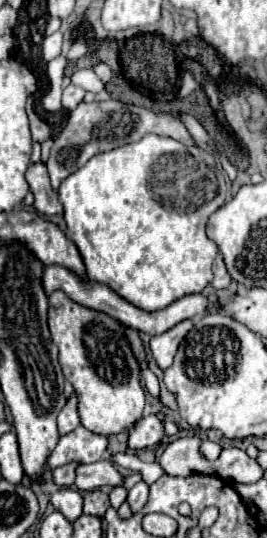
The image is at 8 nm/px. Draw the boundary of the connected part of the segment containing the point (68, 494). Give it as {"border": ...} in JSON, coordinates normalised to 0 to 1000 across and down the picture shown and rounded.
{"border":[[[225,907],[210,918],[195,918],[195,929],[210,948],[247,955],[262,970],[307,959],[307,918],[285,907]]]}

